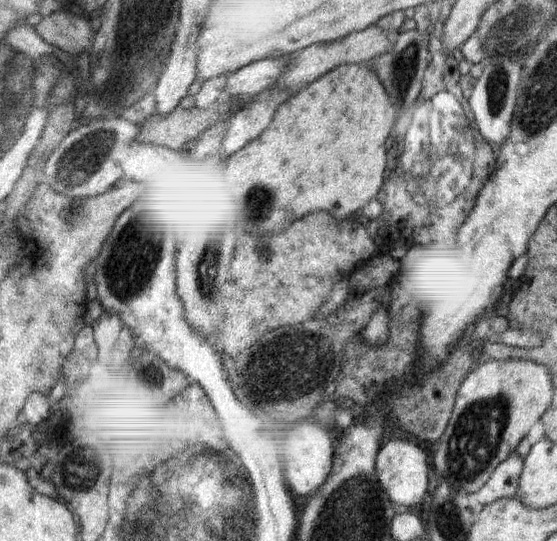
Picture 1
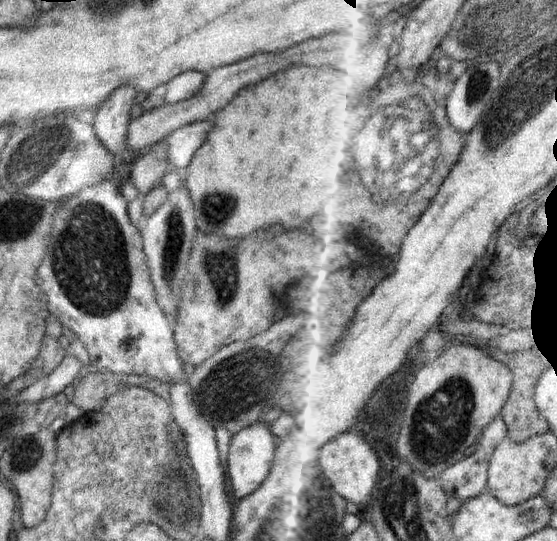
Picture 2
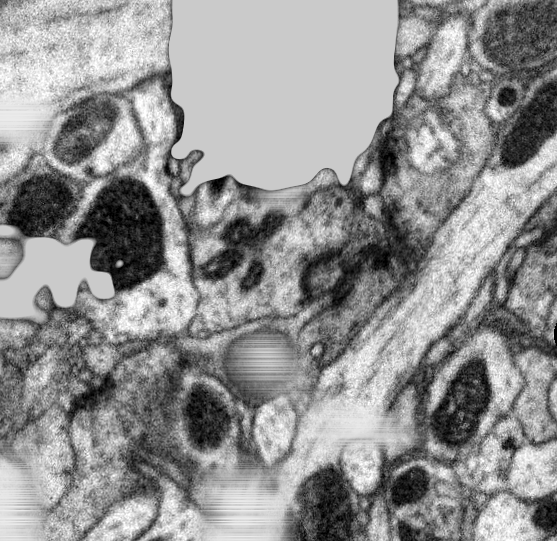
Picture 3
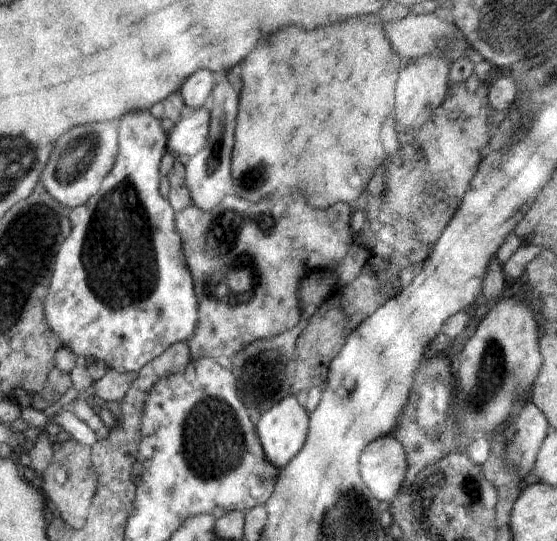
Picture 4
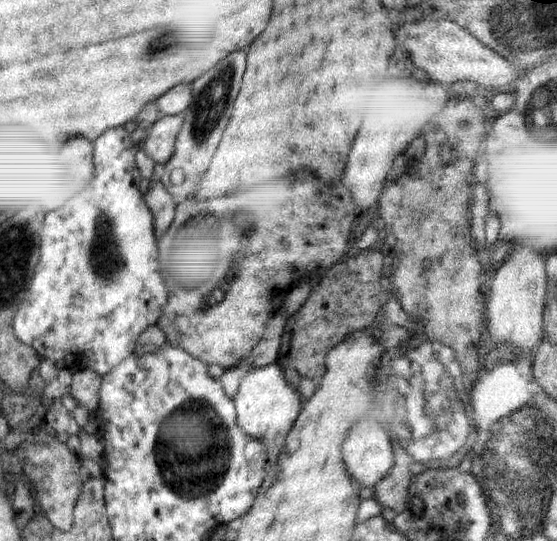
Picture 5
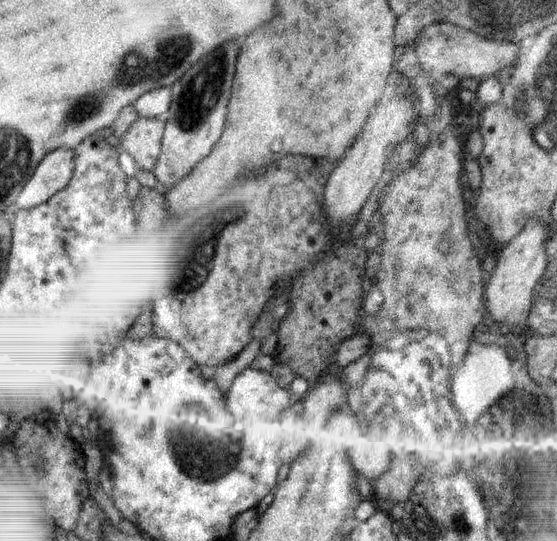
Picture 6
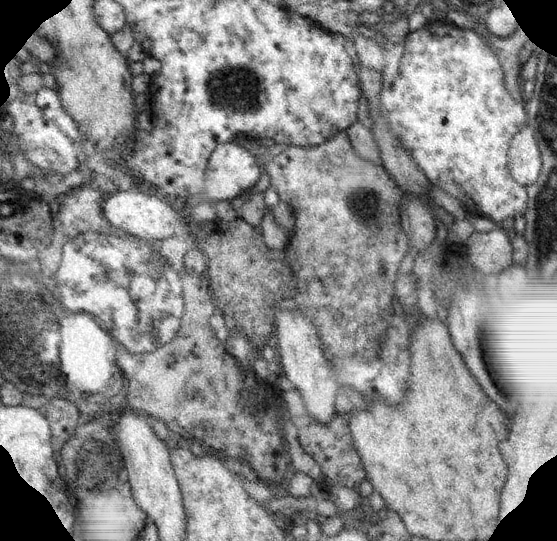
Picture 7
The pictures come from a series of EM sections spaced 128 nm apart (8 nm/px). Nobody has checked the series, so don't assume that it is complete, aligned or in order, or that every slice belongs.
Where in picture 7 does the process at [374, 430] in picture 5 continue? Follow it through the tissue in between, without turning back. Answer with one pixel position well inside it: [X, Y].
[141, 213]

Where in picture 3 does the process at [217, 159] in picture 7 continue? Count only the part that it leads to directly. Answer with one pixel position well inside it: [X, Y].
[276, 422]

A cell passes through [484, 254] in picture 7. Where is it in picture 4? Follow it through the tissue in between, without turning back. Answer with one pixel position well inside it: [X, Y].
[192, 134]

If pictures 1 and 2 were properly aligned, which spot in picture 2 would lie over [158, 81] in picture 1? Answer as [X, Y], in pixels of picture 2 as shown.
[118, 79]

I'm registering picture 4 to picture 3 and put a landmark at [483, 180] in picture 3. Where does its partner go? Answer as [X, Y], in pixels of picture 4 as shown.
[480, 181]

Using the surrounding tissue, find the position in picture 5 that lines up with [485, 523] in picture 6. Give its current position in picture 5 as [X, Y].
[484, 524]

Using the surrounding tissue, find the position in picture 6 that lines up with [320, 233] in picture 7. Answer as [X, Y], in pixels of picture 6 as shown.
[234, 283]

